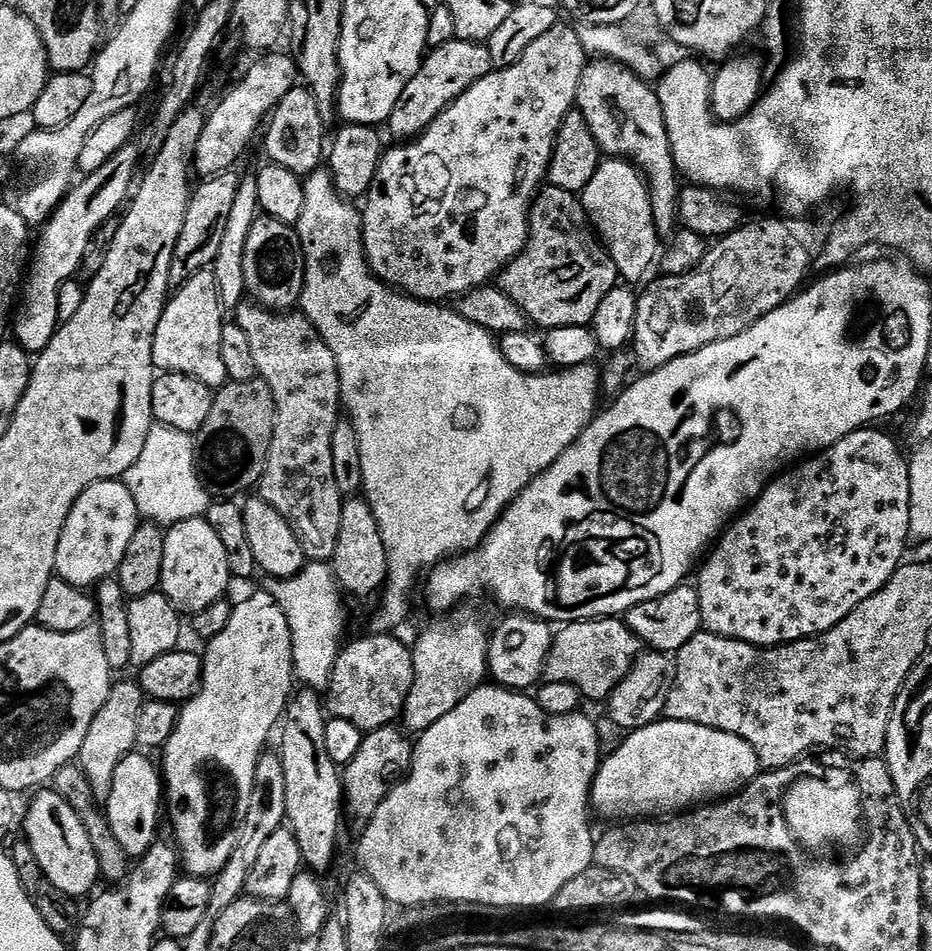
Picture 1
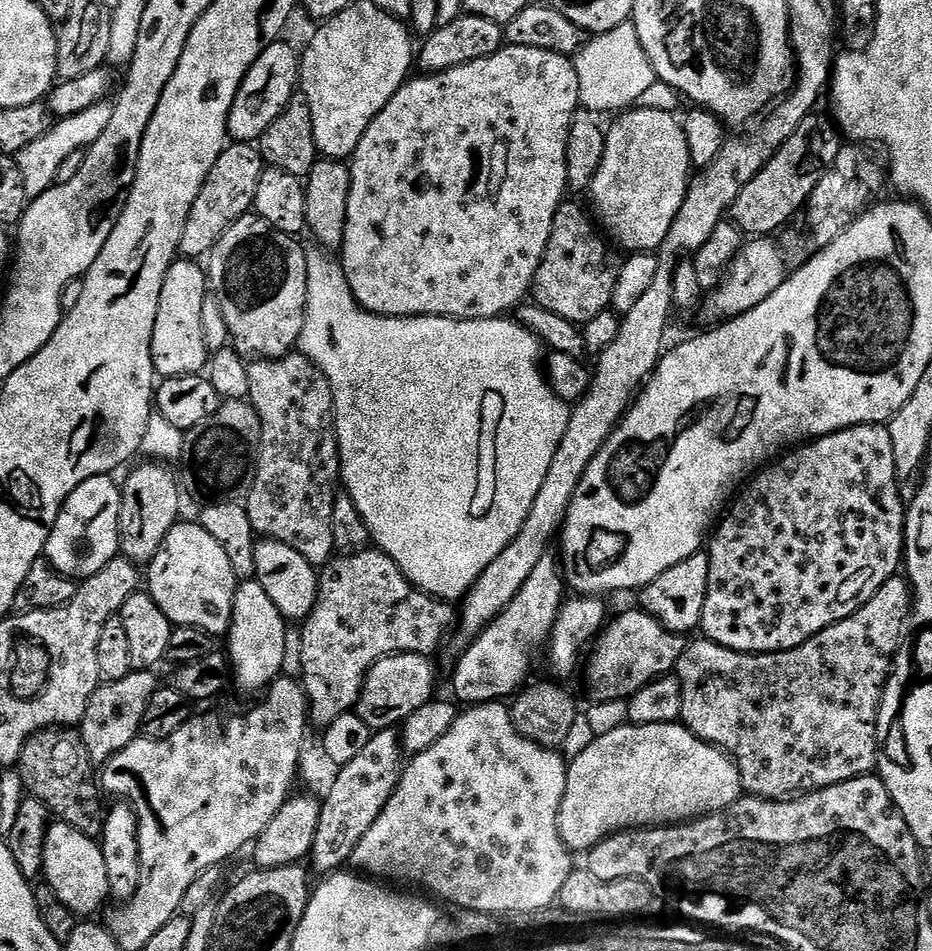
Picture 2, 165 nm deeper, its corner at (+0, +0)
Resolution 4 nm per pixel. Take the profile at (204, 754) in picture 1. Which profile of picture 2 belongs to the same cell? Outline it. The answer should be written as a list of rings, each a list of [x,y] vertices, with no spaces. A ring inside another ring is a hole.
[[[255,578],[243,581],[236,589],[232,625],[226,637],[226,655],[232,665],[234,684],[244,692],[263,693],[284,671],[284,659],[288,653],[290,628],[284,616],[270,602],[266,590]]]

